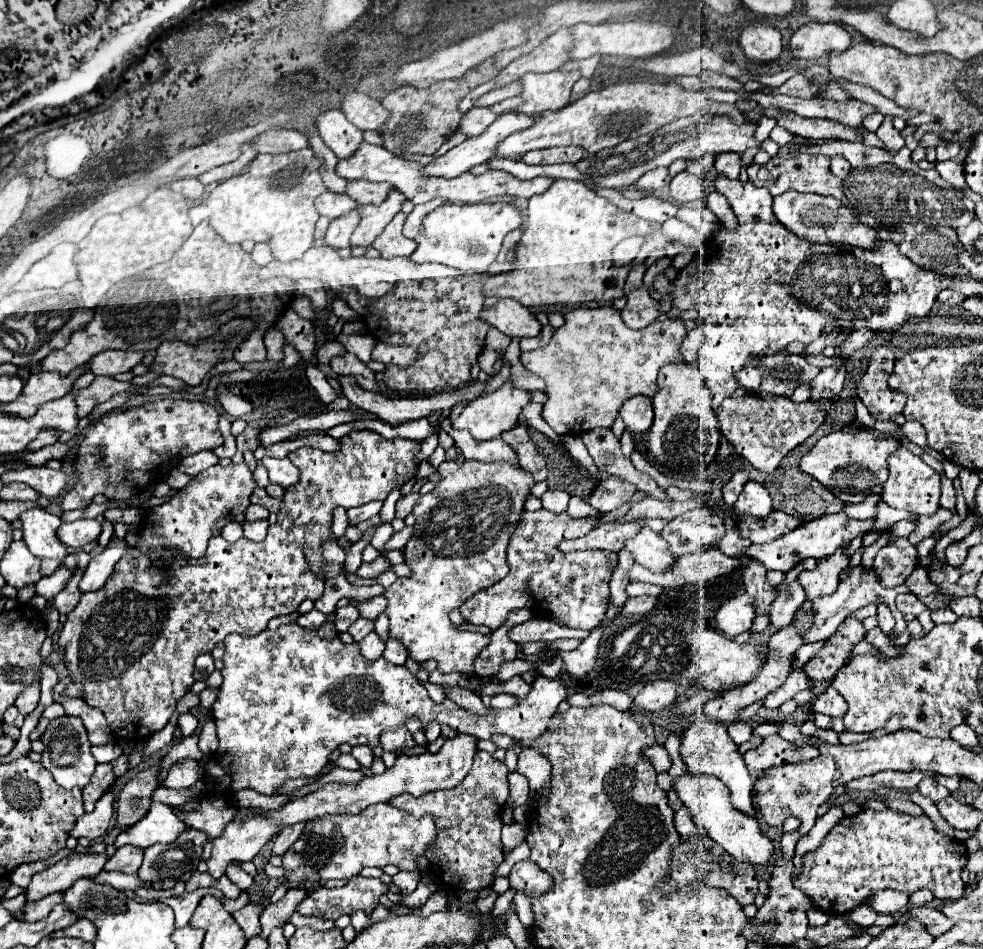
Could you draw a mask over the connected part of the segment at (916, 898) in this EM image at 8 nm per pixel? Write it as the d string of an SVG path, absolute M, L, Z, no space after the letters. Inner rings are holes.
M917 890L909 896L909 906L925 906L933 900L935 896L929 892L929 890Z

